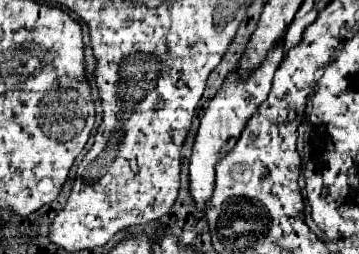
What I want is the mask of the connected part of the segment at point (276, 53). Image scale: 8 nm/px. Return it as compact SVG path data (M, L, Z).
M275 45L269 55L265 57L265 61L253 69L253 73L243 79L237 75L237 69L225 79L225 83L221 85L221 89L217 91L217 95L211 99L203 119L201 119L201 127L199 133L195 137L195 145L193 145L193 155L191 155L191 195L197 203L197 209L203 209L205 203L209 201L213 189L215 189L215 163L233 149L233 145L237 143L245 123L249 121L249 117L257 111L257 107L267 99L269 89L271 89L271 79L273 73L277 71L279 63L283 61L283 51L281 45Z

